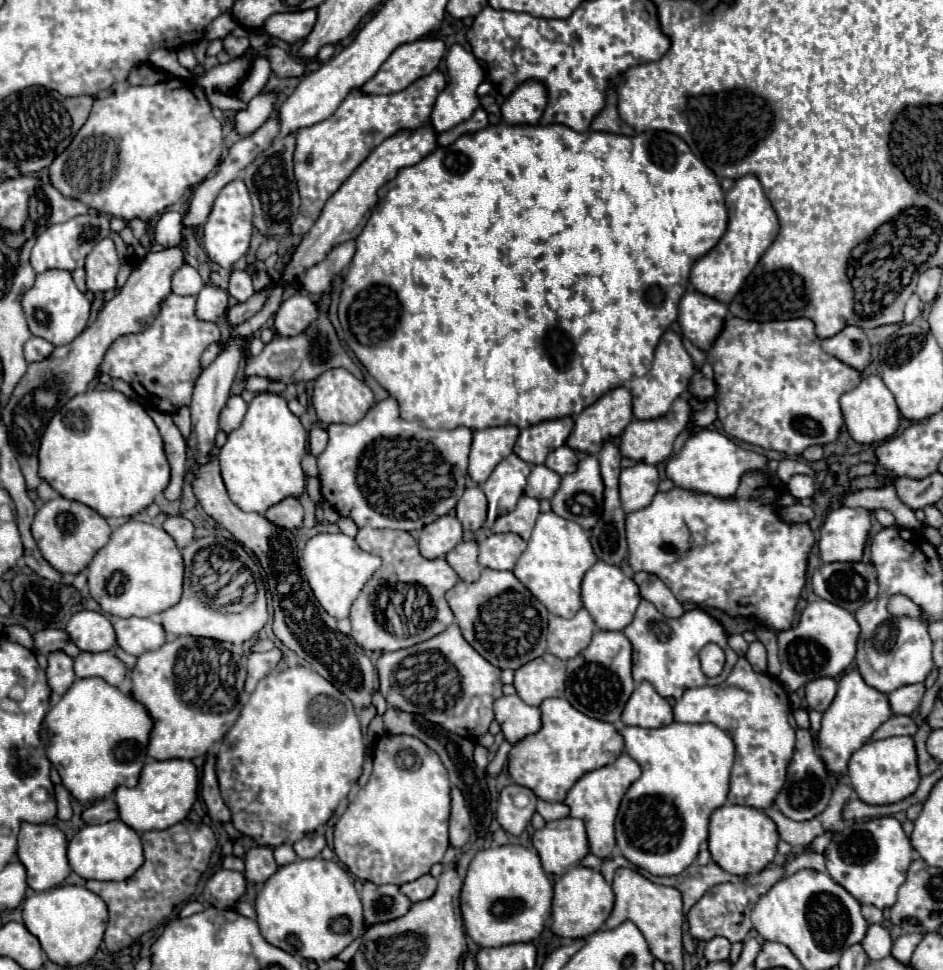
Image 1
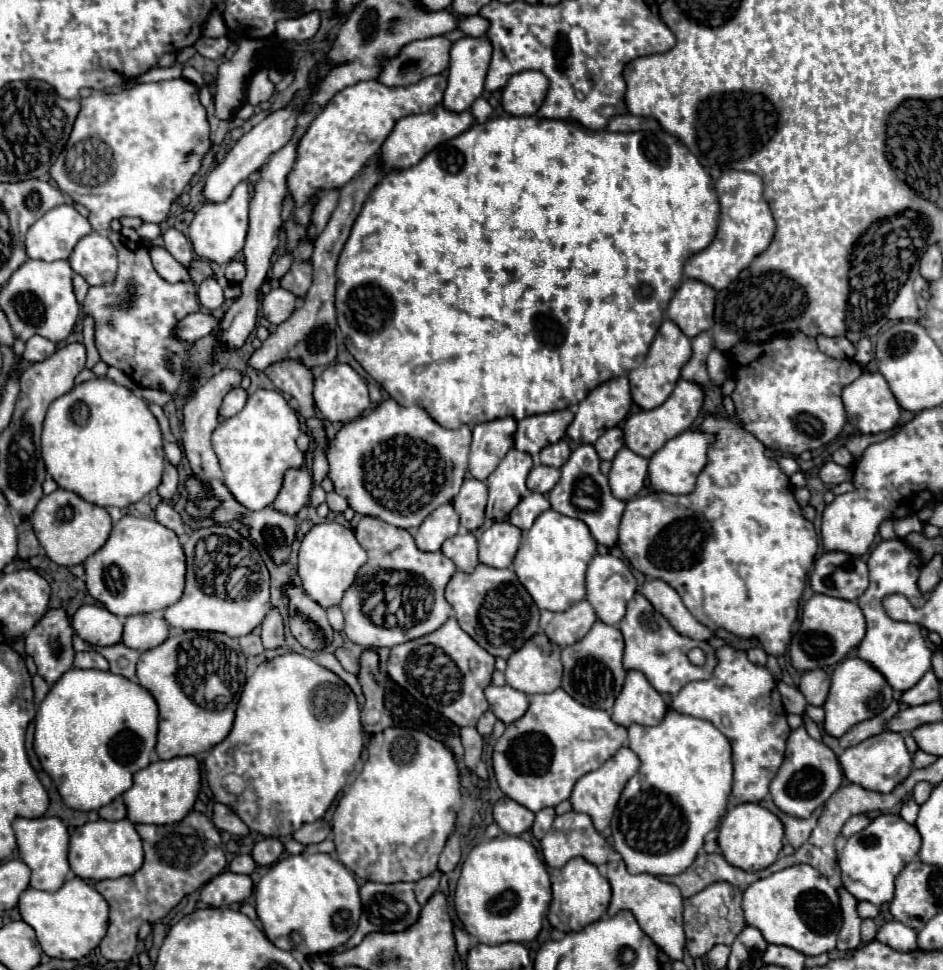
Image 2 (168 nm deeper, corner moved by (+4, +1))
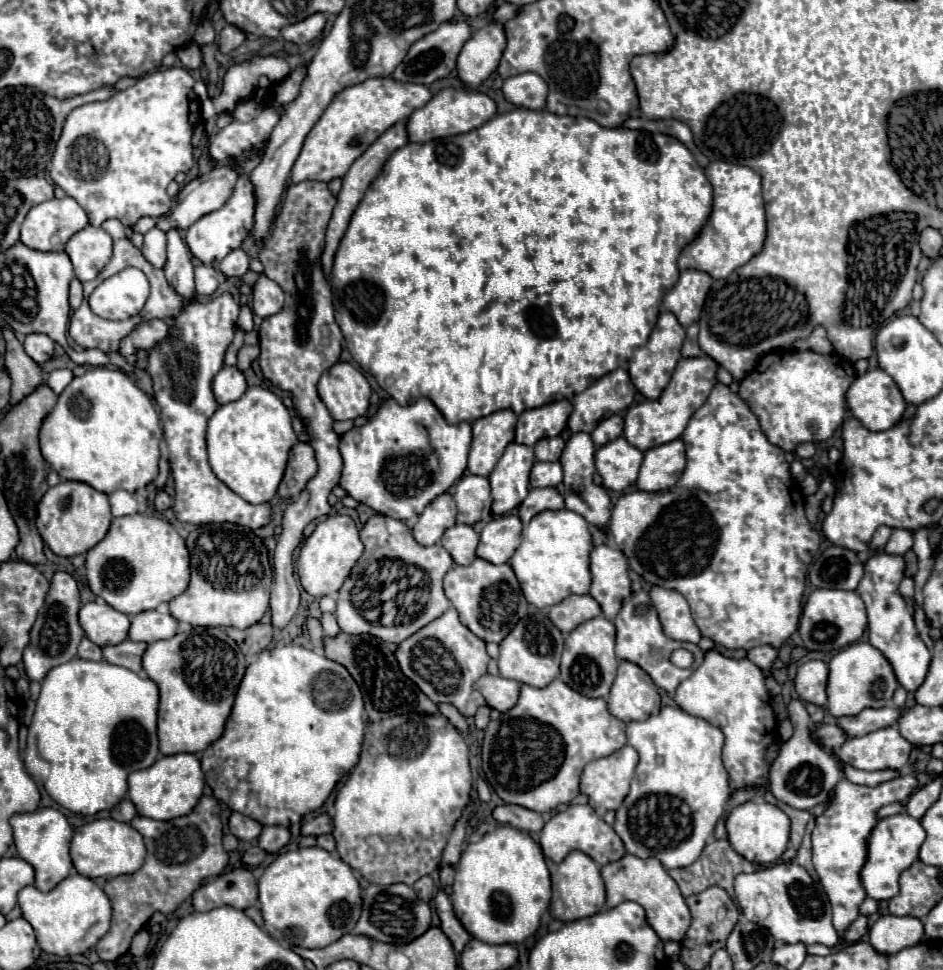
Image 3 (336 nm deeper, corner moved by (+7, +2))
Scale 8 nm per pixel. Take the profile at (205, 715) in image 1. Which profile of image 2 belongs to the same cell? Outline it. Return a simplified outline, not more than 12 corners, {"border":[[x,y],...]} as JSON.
{"border":[[183,632],[141,654],[161,760],[229,734],[245,656]]}

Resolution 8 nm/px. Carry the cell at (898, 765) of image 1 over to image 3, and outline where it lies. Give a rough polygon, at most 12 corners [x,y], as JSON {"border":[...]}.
{"border":[[896,725],[848,739],[838,757],[862,771],[902,769],[912,745]]}

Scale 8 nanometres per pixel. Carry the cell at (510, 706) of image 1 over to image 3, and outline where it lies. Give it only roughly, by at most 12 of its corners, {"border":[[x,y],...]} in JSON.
{"border":[[486,673],[476,681],[492,709],[516,705],[520,683]]}

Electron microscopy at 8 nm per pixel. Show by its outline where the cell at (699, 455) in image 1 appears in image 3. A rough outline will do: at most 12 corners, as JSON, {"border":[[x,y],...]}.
{"border":[[680,439],[644,451],[636,487],[670,489],[686,455]]}

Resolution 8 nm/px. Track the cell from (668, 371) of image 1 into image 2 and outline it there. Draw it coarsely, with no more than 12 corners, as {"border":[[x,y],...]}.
{"border":[[665,320],[629,372],[633,402],[669,398],[691,358],[689,338]]}

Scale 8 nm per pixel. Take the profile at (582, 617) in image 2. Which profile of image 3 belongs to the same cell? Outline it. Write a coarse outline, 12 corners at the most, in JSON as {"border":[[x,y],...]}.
{"border":[[586,595],[550,607],[550,621],[566,635],[602,615]]}

